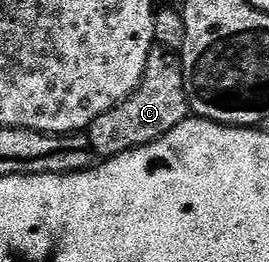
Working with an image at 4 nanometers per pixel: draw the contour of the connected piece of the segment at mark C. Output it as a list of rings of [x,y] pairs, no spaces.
[[[157,46],[147,58],[145,73],[137,89],[121,104],[107,110],[107,114],[99,114],[99,118],[91,122],[87,130],[87,148],[97,158],[118,156],[127,150],[135,150],[163,138],[163,134],[175,130],[175,126],[190,119],[190,116],[183,86],[181,57],[177,52],[169,52]]]

